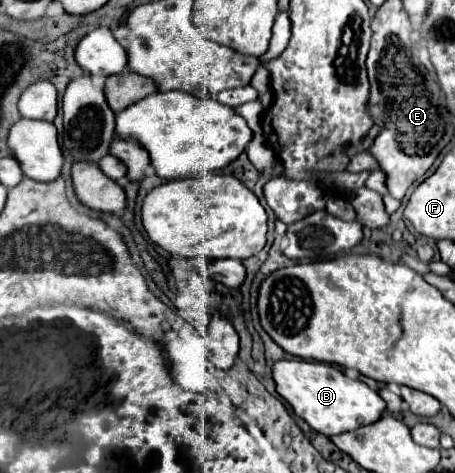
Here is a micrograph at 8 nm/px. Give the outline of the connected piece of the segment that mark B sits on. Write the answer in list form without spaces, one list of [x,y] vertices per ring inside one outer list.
[[[278,360],[272,366],[272,378],[276,392],[294,408],[294,412],[304,418],[316,432],[322,432],[326,436],[372,424],[386,412],[386,402],[374,390],[370,390],[360,380],[344,376],[338,368],[326,362]]]

